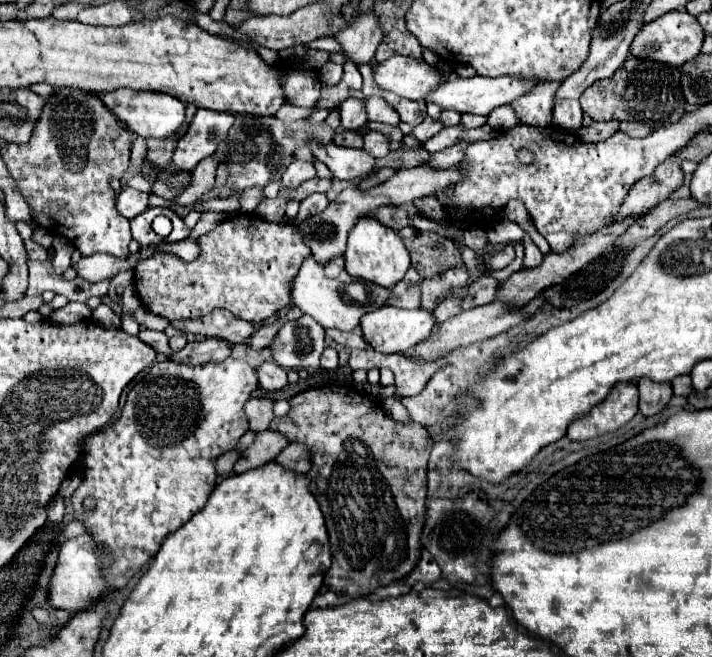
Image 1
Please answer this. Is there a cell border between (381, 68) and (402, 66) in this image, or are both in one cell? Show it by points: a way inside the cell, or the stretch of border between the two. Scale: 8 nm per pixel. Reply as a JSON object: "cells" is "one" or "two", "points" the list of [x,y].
{"cells":"one","points":[[391,67]]}

